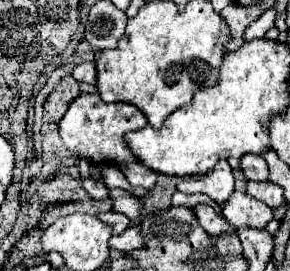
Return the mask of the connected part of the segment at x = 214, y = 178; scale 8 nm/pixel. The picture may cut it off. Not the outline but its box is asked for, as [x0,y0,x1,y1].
[177,160,235,204]

